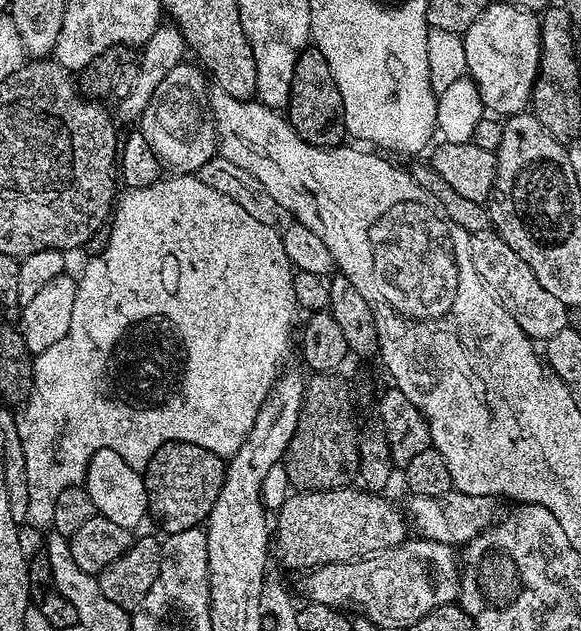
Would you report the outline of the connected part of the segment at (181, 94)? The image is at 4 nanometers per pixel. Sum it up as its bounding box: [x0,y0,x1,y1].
[138,65,218,173]

